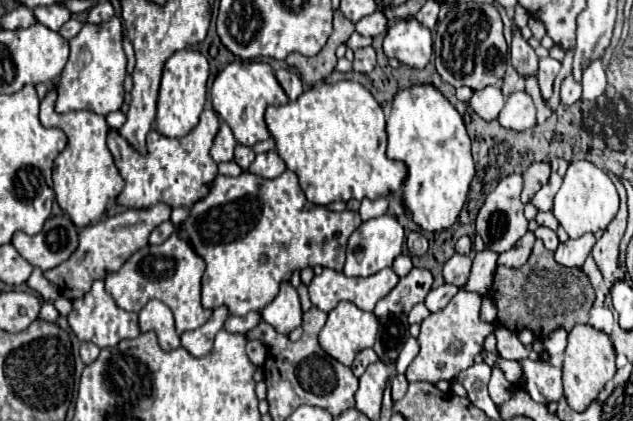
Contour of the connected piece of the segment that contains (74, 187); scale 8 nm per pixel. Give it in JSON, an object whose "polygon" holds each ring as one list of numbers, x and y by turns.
{"polygon":[[51,90,41,102,39,120,45,128,61,128,69,140,67,148,55,158,53,190,61,210,71,218,71,222,77,228,83,228,101,220,101,216,107,210,109,198,119,196,119,192,123,190,123,178,119,176,119,170,115,168,113,156,105,142,109,132,105,116,99,116,99,126,97,126,97,116,93,112,57,114,53,106,55,106,55,92]]}

